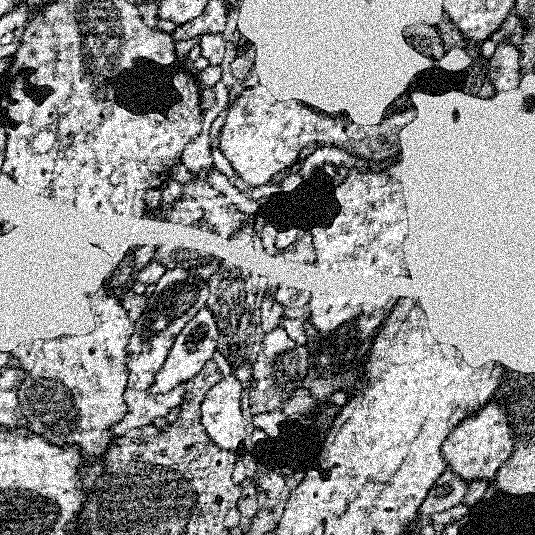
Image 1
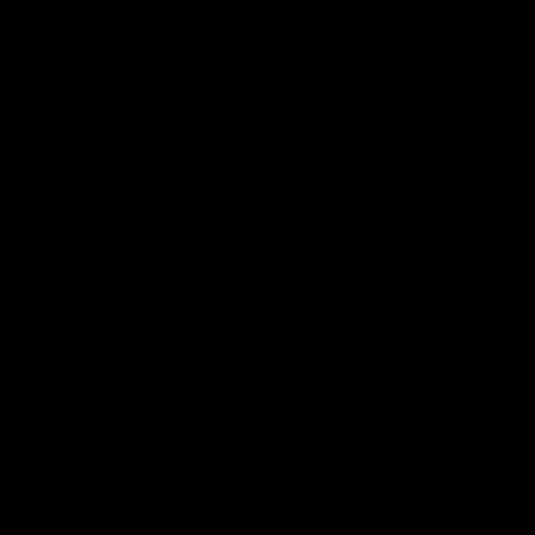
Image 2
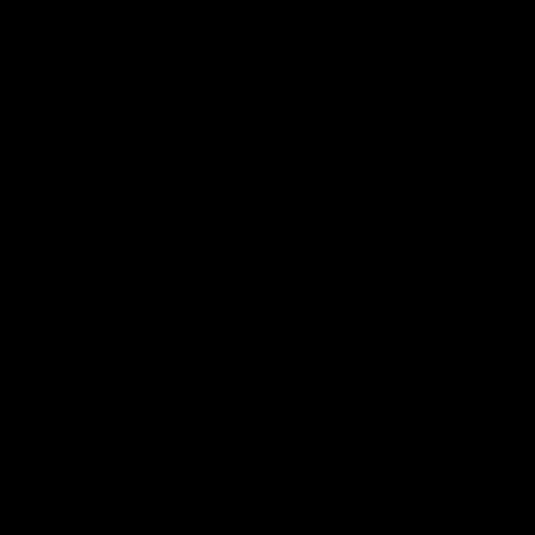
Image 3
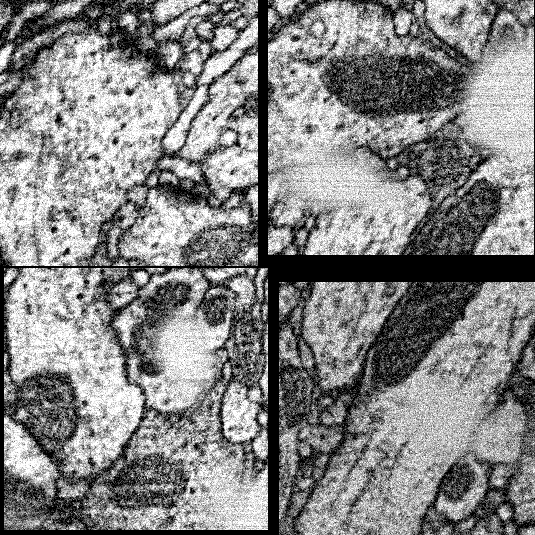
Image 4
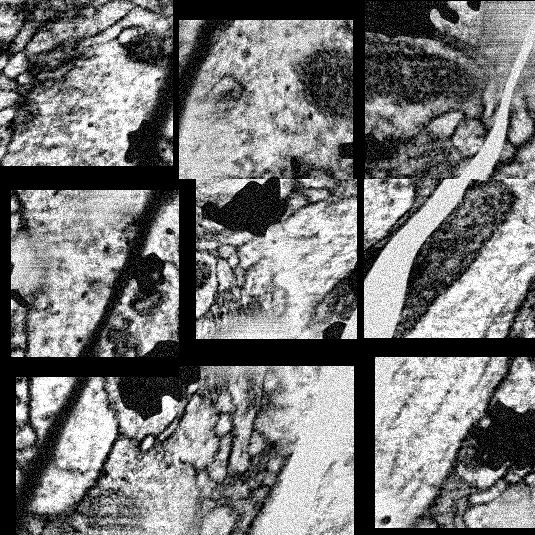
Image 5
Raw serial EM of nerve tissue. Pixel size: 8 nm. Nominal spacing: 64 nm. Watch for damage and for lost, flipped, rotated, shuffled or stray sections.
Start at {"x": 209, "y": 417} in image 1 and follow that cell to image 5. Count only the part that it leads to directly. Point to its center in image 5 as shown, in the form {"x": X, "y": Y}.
{"x": 195, "y": 442}

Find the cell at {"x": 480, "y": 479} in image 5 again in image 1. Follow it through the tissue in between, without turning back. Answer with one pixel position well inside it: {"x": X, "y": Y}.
{"x": 450, "y": 490}

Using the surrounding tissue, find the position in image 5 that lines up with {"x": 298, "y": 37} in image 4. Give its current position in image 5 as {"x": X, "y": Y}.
{"x": 254, "y": 31}

